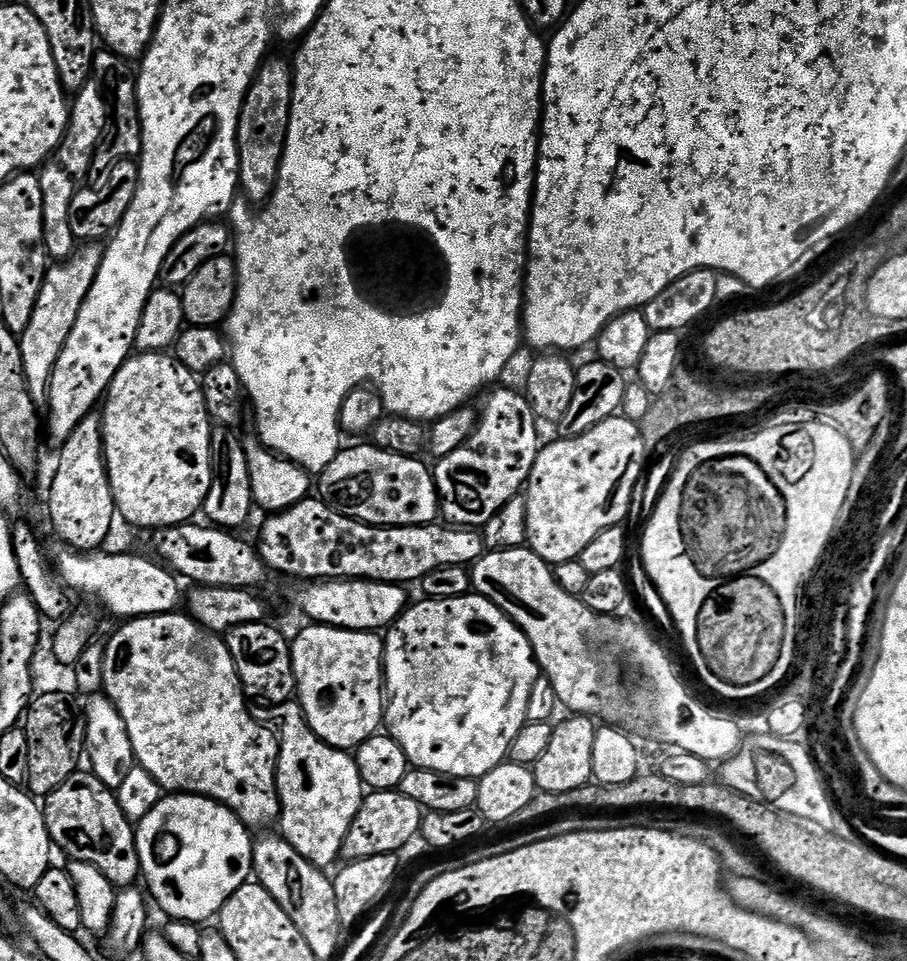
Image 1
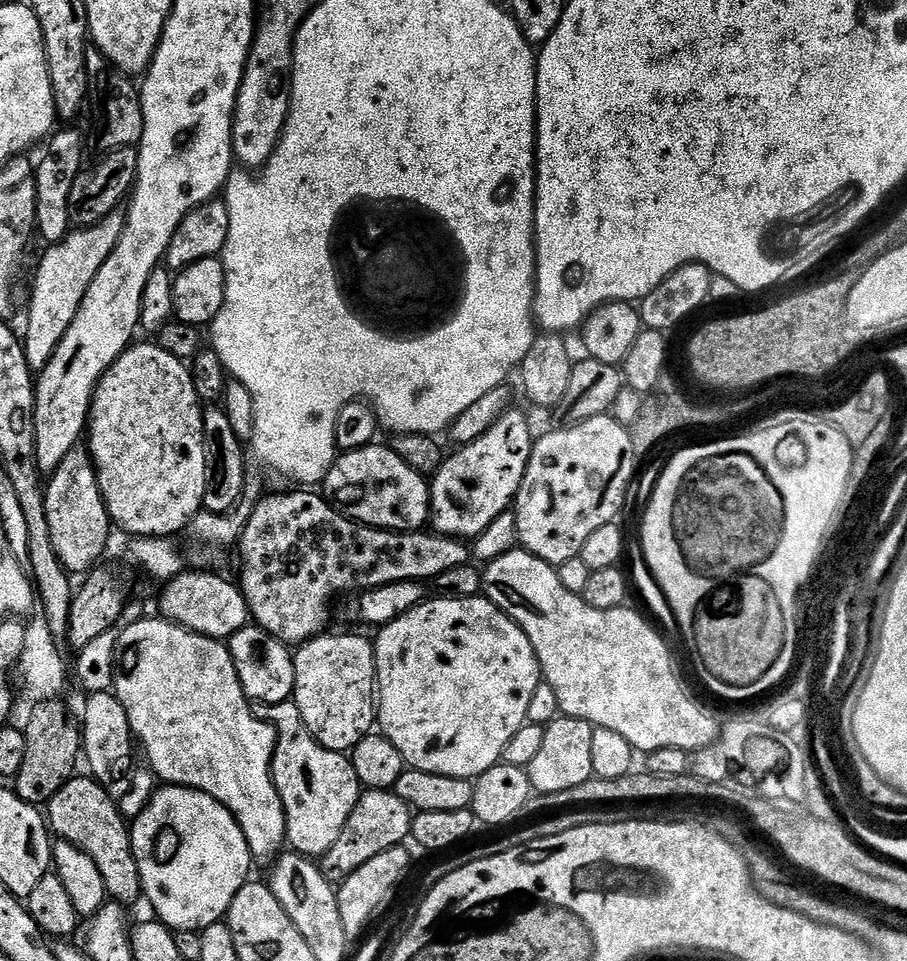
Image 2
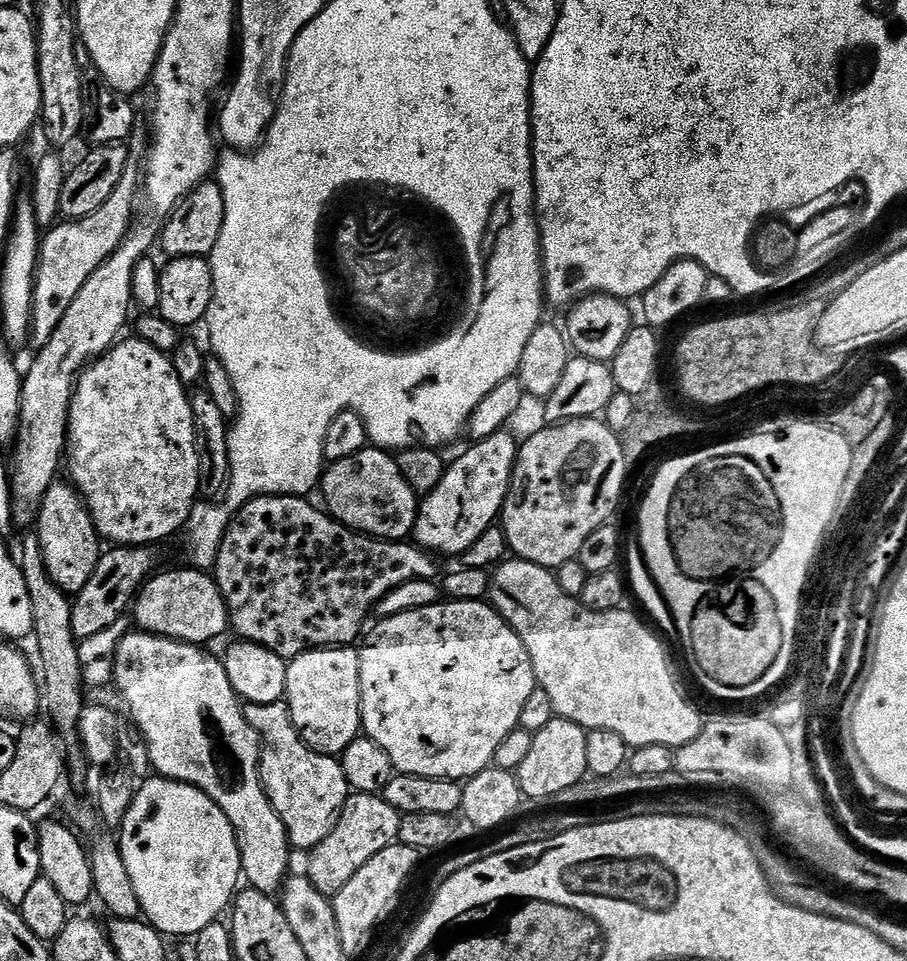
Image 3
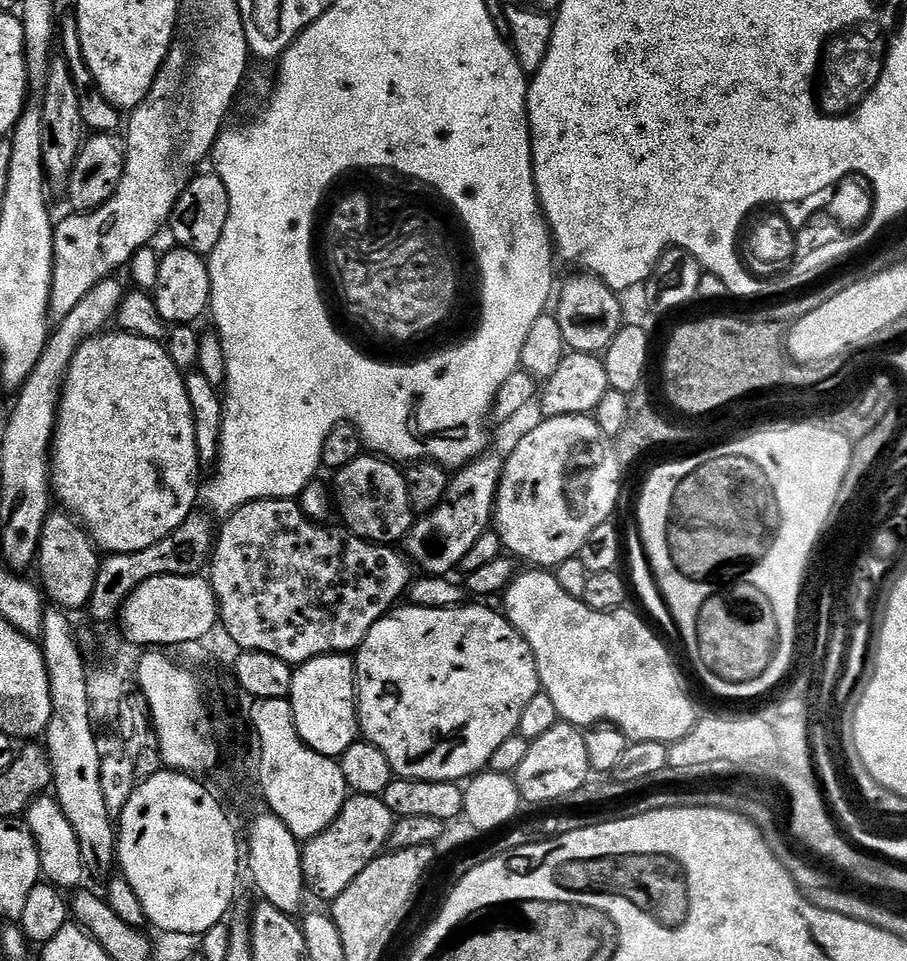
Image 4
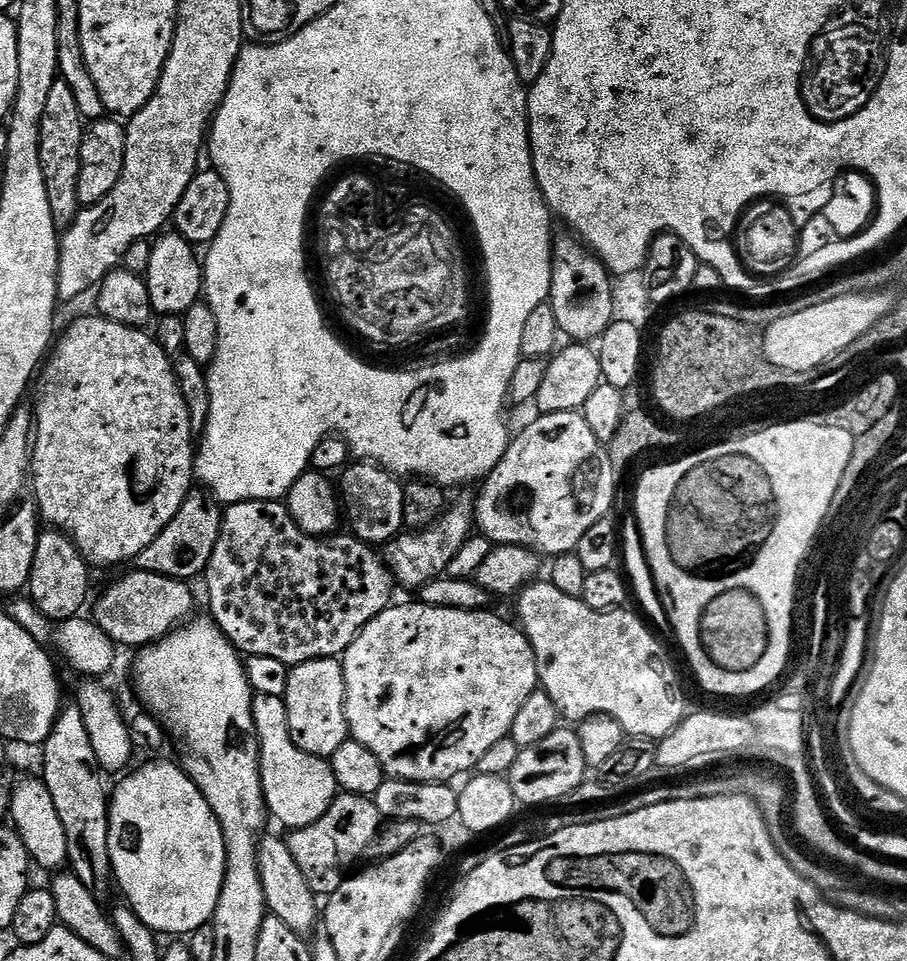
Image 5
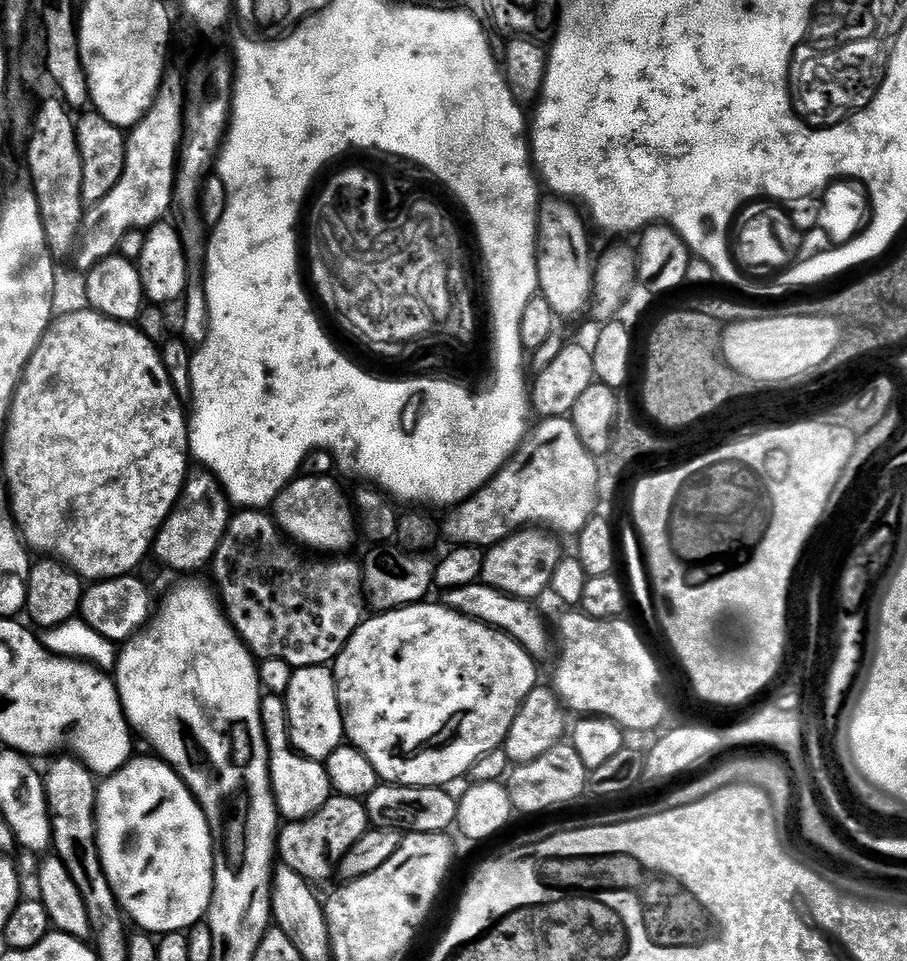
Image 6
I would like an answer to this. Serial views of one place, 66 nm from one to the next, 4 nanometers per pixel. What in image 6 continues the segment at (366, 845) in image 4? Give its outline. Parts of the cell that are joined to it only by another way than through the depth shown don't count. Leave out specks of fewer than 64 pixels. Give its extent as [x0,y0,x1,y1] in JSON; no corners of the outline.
[278,794,369,882]

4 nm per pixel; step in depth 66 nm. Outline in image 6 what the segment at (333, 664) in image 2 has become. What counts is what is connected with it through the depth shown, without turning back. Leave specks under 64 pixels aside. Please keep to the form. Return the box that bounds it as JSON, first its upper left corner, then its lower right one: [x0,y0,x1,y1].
[284,667,345,762]

